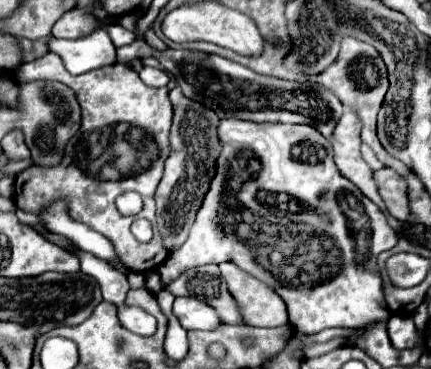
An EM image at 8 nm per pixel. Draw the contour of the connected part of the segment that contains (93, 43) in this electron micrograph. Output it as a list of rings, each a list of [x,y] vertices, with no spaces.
[[[101,19],[101,27],[93,33],[79,37],[79,39],[53,39],[49,43],[49,51],[63,57],[65,67],[71,73],[85,73],[97,67],[105,67],[115,63],[115,45],[109,39],[107,27],[113,21]]]

